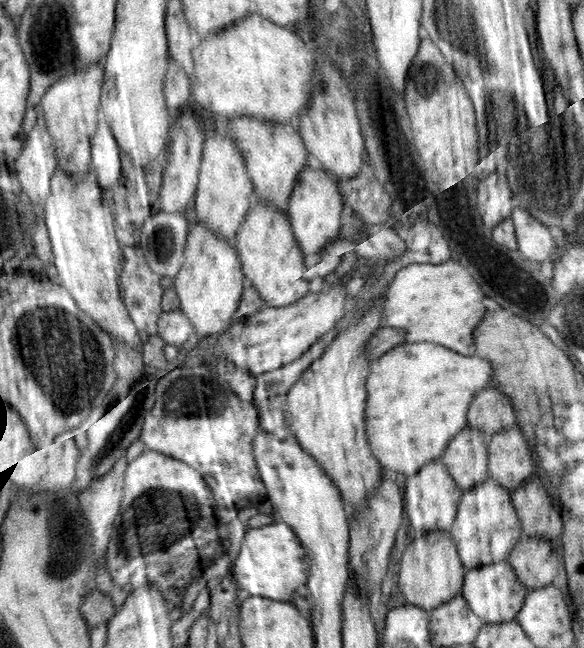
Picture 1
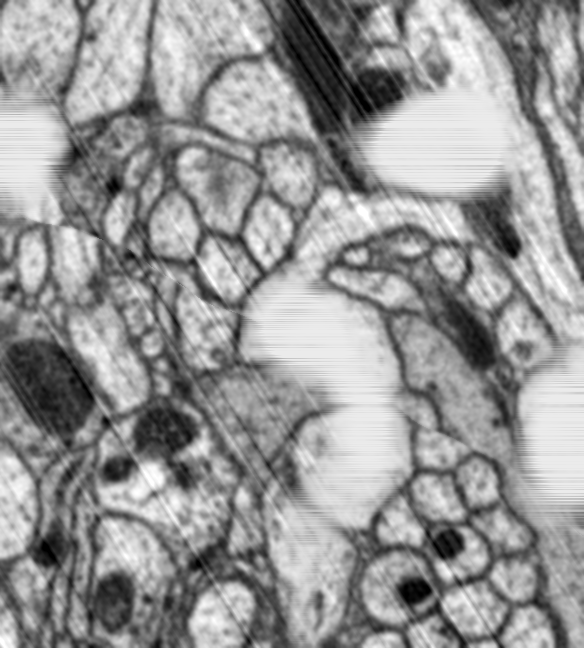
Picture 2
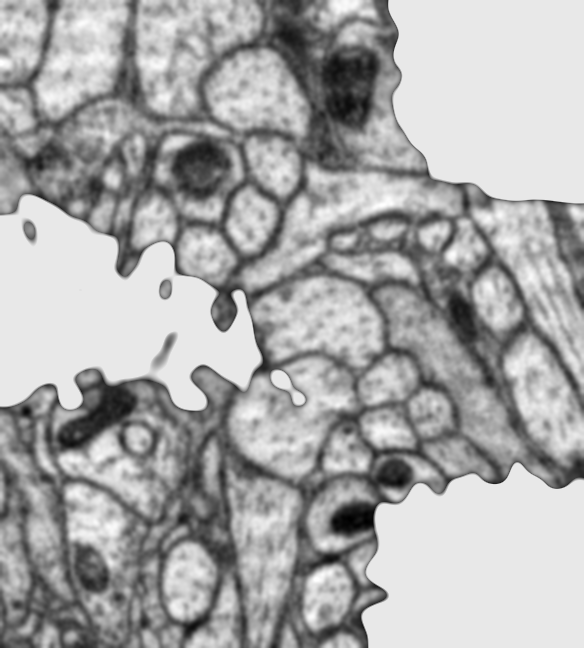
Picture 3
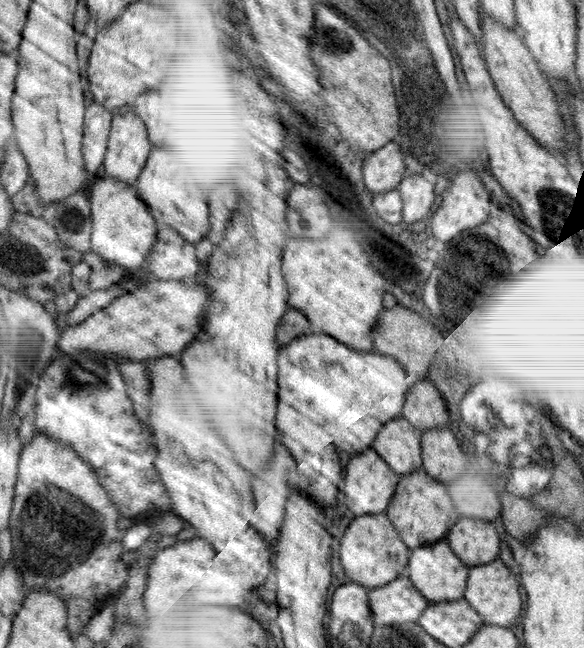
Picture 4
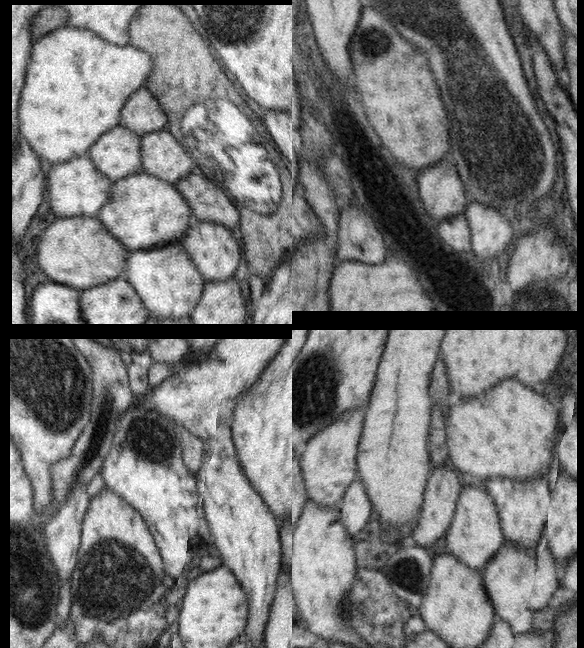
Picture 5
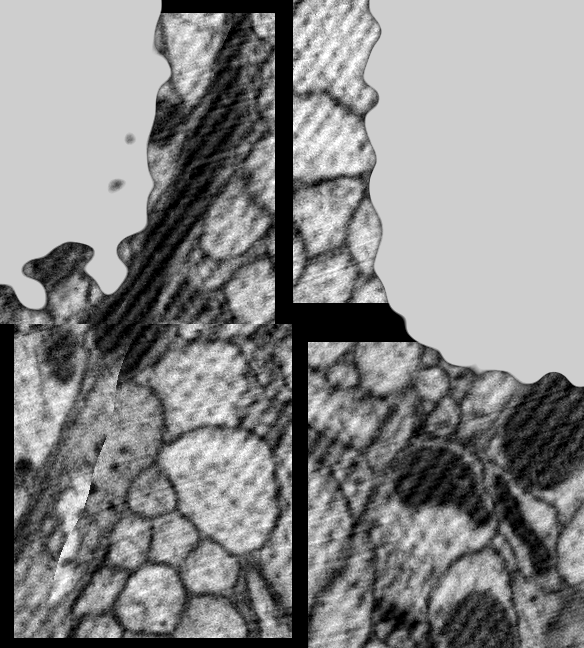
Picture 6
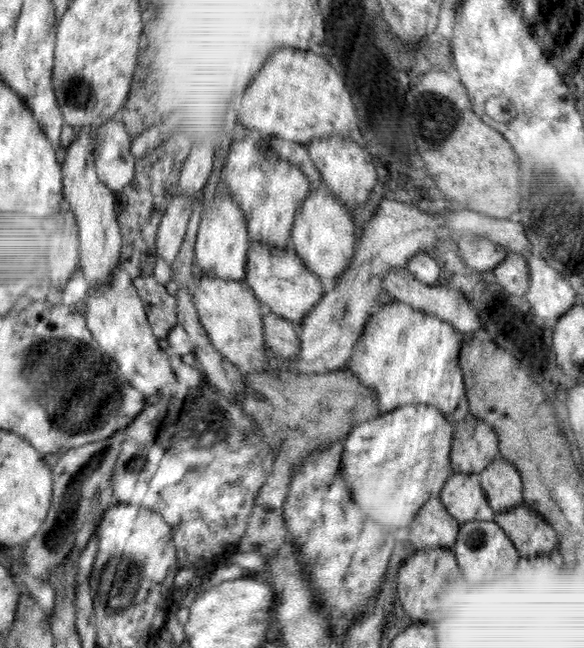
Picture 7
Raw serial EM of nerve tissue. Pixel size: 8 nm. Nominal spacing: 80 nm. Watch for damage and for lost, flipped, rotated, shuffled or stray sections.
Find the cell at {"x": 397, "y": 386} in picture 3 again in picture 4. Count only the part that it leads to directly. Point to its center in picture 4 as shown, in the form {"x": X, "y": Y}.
{"x": 425, "y": 406}

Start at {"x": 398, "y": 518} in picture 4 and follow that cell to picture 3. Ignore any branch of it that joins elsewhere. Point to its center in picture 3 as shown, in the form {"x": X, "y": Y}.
{"x": 407, "y": 480}

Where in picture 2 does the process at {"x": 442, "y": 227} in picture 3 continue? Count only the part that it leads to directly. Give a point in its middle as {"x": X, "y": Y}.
{"x": 450, "y": 261}

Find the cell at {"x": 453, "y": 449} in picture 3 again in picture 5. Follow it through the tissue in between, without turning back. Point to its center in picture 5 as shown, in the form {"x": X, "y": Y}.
{"x": 207, "y": 200}

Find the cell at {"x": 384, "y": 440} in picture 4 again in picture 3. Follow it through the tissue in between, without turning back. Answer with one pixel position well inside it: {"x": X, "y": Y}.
{"x": 383, "y": 427}

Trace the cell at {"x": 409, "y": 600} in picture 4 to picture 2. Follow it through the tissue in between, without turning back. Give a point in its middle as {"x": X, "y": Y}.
{"x": 431, "y": 642}

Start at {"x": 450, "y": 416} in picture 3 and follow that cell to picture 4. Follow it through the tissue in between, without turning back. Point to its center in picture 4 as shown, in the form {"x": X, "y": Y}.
{"x": 442, "y": 457}

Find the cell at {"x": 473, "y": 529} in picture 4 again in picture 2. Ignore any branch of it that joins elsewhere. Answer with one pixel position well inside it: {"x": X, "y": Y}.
{"x": 514, "y": 577}

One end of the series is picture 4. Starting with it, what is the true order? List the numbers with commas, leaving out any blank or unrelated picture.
4, 5, 1, 6, 7, 2, 3

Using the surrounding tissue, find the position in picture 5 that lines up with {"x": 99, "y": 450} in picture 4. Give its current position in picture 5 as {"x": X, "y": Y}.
{"x": 155, "y": 506}

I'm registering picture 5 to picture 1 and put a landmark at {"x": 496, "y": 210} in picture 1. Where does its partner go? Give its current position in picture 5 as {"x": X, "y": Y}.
{"x": 446, "y": 209}

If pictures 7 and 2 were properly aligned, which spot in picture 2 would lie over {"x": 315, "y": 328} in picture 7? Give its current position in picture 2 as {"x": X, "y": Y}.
{"x": 246, "y": 303}

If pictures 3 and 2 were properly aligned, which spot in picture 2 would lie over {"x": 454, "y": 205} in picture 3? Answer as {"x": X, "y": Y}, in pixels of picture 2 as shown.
{"x": 476, "y": 240}

